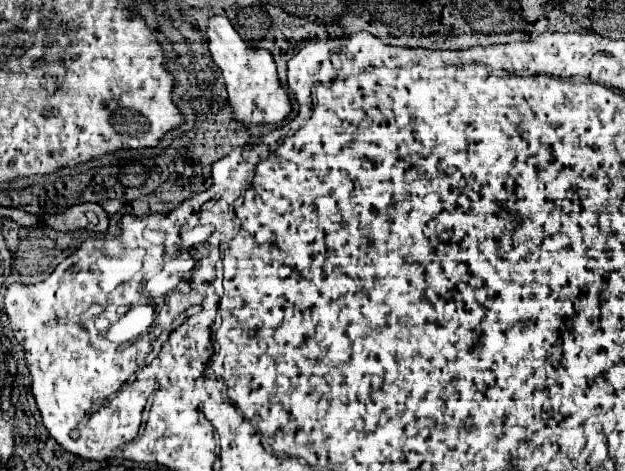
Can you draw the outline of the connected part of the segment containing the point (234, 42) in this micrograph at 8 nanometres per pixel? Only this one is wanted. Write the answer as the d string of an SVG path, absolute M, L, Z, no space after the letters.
M224 16L210 18L206 34L208 34L208 46L212 52L212 58L224 74L234 118L246 126L280 124L292 112L292 104L286 90L280 86L272 54L264 48L250 48L234 30L230 20Z

